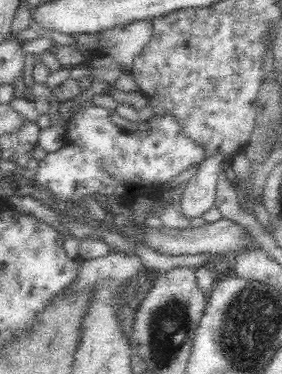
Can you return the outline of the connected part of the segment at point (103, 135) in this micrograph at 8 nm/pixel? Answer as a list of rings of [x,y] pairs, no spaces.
[[[95,100],[82,103],[67,120],[64,145],[56,151],[47,152],[39,161],[33,178],[35,185],[61,201],[77,205],[86,204],[84,197],[103,199],[111,196],[129,205],[132,197],[158,196],[172,177],[202,163],[207,157],[202,146],[182,134],[178,122],[168,114],[148,119],[146,132],[120,128],[112,122],[110,115],[112,111],[100,106]]]

